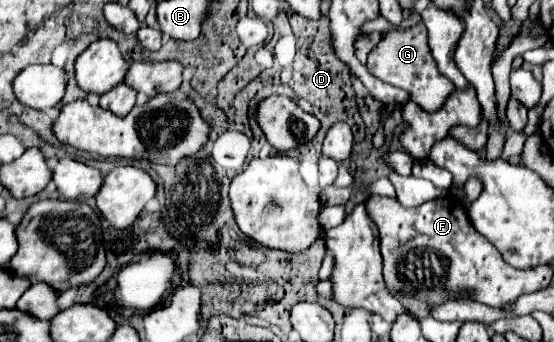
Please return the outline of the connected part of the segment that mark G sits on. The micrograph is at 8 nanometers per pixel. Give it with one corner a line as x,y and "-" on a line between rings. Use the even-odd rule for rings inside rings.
422,21
408,29
384,31
382,39
368,55
366,67
374,77
382,79
384,83
390,83
394,87
408,91
410,99
414,103
418,103
424,111
440,109
444,99
448,97
448,91
452,91
452,87
454,87
454,83
448,77
440,75
440,71
436,69
436,63
430,55
430,47
428,47
428,31

